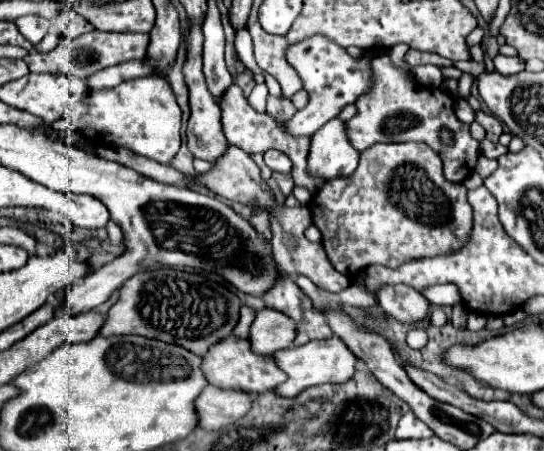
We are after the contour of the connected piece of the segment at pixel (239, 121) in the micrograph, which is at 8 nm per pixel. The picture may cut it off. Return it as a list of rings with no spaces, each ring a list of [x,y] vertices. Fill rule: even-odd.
[[[231,86],[227,90],[227,94],[223,96],[223,102],[221,102],[221,110],[223,110],[223,132],[229,140],[231,146],[237,146],[241,150],[245,150],[247,154],[255,154],[255,152],[265,152],[265,150],[281,150],[285,152],[291,162],[293,162],[293,180],[295,180],[295,186],[301,186],[301,188],[307,188],[311,196],[315,196],[315,192],[319,192],[319,188],[323,188],[325,180],[319,178],[319,176],[313,176],[311,172],[307,172],[307,152],[309,152],[309,140],[311,138],[303,138],[303,136],[291,136],[289,132],[285,132],[285,124],[277,122],[273,116],[269,114],[261,114],[257,110],[253,110],[247,102],[247,98],[243,96],[241,88],[239,86]]]

